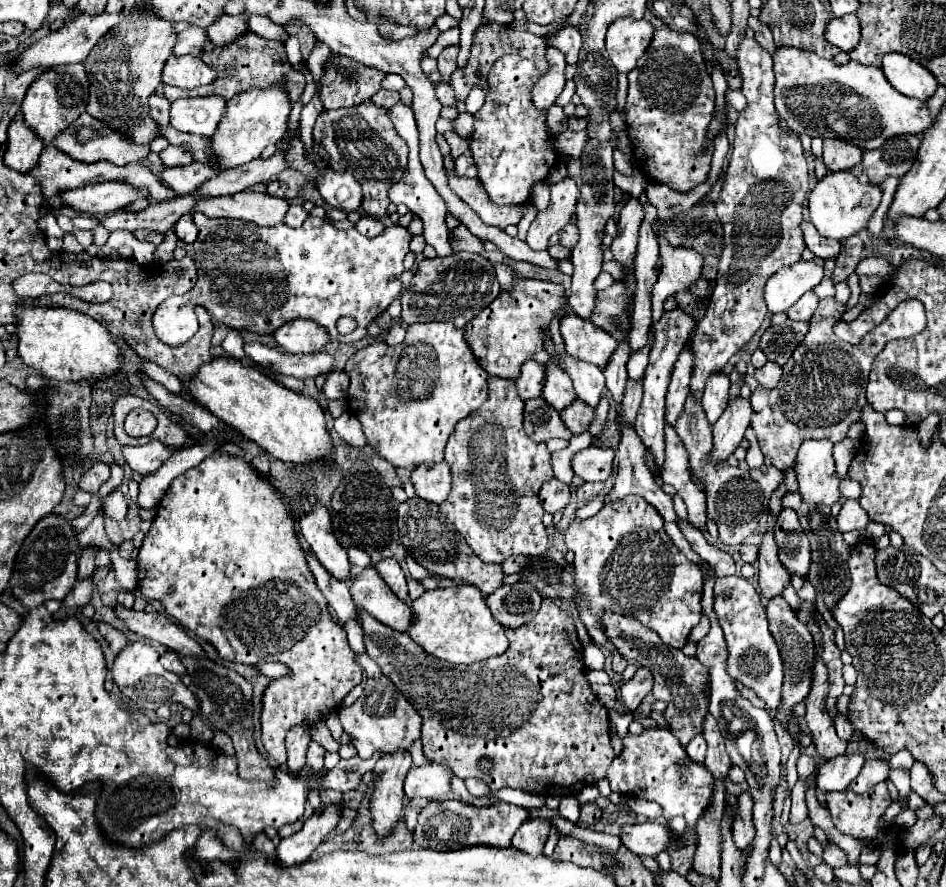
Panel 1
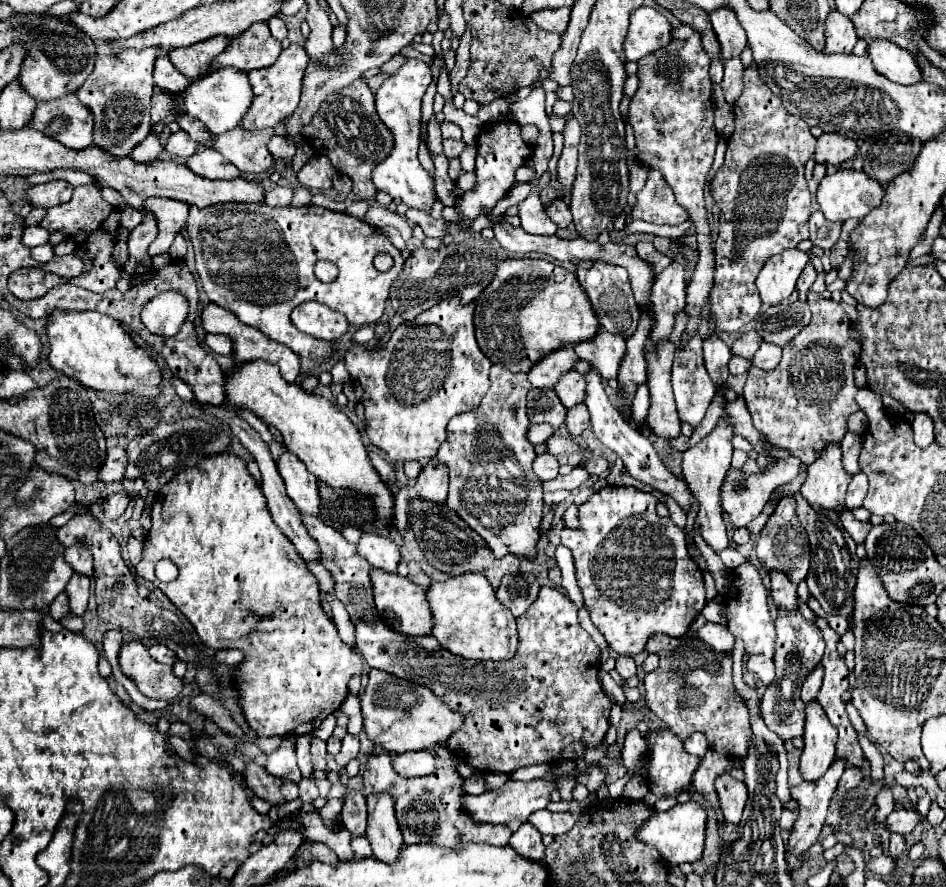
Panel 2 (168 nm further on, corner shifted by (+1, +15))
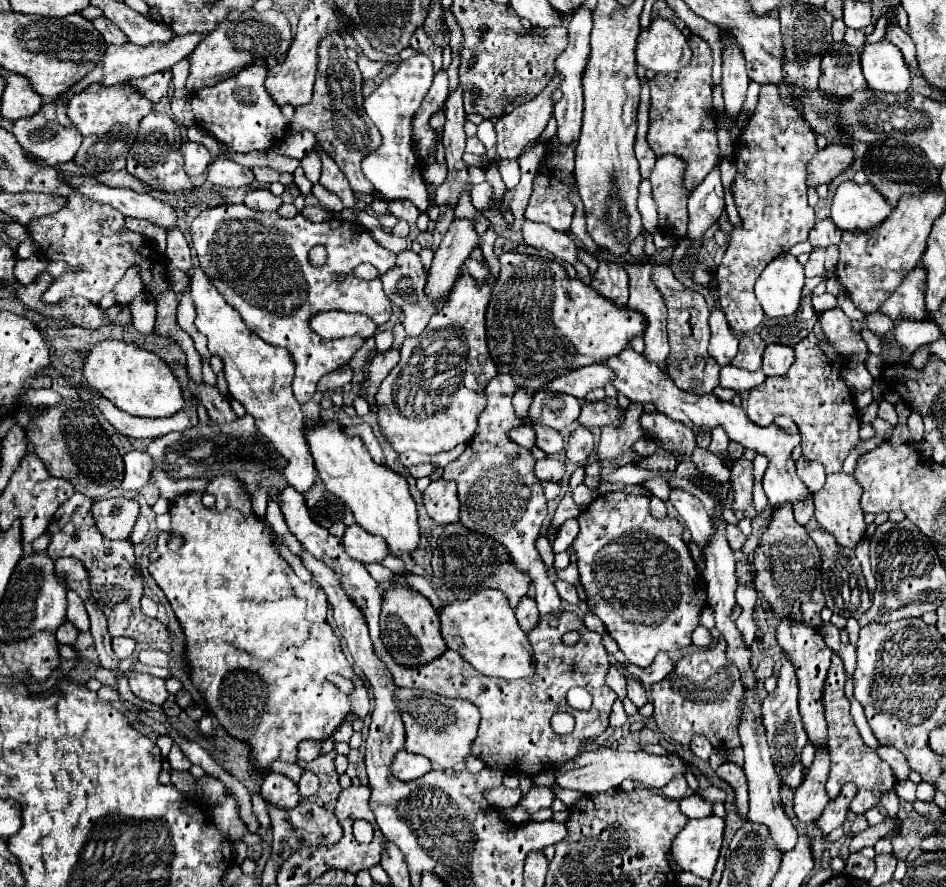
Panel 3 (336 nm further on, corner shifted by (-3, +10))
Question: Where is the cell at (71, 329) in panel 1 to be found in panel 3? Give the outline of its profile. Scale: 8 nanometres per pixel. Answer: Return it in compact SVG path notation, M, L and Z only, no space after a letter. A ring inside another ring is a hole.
M118 339L98 341L82 353L82 365L84 385L98 391L120 411L138 417L170 417L184 407L180 383L172 375L166 361L134 343Z

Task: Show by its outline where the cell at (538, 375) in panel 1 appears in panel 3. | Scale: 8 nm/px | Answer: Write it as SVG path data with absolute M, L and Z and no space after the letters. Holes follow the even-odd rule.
M586 365L552 379L552 389L556 393L568 393L578 399L584 399L588 391L592 391L594 387L604 387L606 383L610 383L610 379L612 379L612 371L608 367Z

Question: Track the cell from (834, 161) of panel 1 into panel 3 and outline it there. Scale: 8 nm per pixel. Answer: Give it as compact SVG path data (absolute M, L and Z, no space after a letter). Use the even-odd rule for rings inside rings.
M830 143L824 149L818 149L808 165L808 185L830 183L840 173L844 173L854 163L854 151L844 143Z

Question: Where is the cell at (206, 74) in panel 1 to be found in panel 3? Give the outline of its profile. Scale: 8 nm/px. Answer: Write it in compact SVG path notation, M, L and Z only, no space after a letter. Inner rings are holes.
M250 9L248 13L234 13L232 19L218 25L212 33L208 33L200 45L190 53L190 75L186 81L188 91L198 91L202 87L212 87L236 73L240 73L244 67L252 63L252 57L278 57L288 51L292 41L290 23L284 13L270 9L264 13L258 13Z

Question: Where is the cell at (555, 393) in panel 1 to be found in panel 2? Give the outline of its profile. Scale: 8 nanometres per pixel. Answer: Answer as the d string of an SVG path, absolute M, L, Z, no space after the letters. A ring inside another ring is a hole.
M572 370L560 378L554 390L566 408L574 408L576 404L584 402L584 376Z

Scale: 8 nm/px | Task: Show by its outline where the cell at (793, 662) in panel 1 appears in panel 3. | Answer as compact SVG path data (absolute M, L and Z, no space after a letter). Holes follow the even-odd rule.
M782 653L780 657L780 675L778 675L778 685L772 693L768 693L762 699L762 719L764 719L764 727L766 727L766 739L770 745L770 753L776 765L778 775L782 777L782 783L796 789L802 783L802 763L800 763L800 751L802 747L808 743L806 731L804 731L804 723L798 711L798 677L794 671L792 661L788 659L786 653Z

